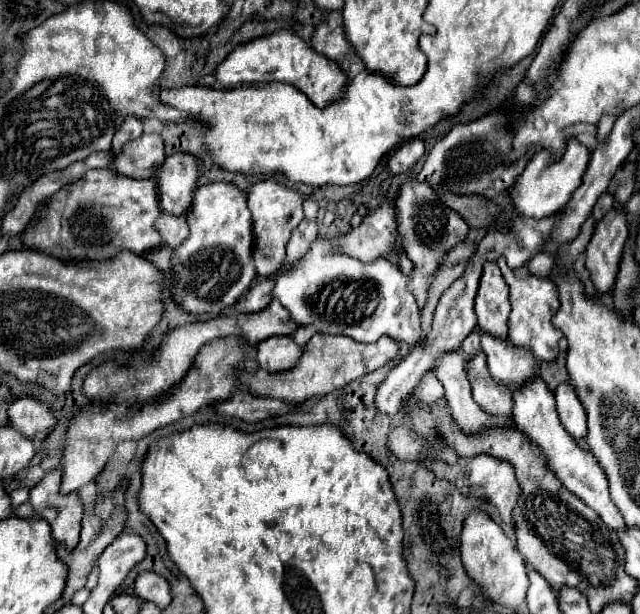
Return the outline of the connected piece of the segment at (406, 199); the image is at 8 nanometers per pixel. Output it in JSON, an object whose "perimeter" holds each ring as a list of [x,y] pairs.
{"perimeter":[[[416,175],[406,177],[398,189],[398,195],[394,199],[396,207],[396,223],[398,223],[398,237],[402,241],[402,249],[412,261],[414,269],[410,273],[408,289],[416,297],[418,305],[424,307],[428,297],[428,287],[436,279],[436,273],[440,269],[442,257],[456,245],[464,243],[468,237],[468,223],[460,219],[446,203],[438,199],[432,185],[426,181],[418,181]]]}

